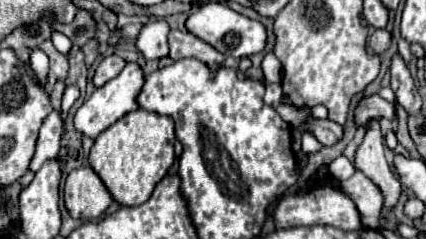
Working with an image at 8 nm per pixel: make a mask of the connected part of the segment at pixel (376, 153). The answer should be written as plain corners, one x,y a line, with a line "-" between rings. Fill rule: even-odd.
371,118
365,128
367,128
367,134
365,134
363,144
357,148
355,166
381,188
385,196
385,208
393,208
399,198
401,186
397,178
393,176
389,162
385,158
379,118

